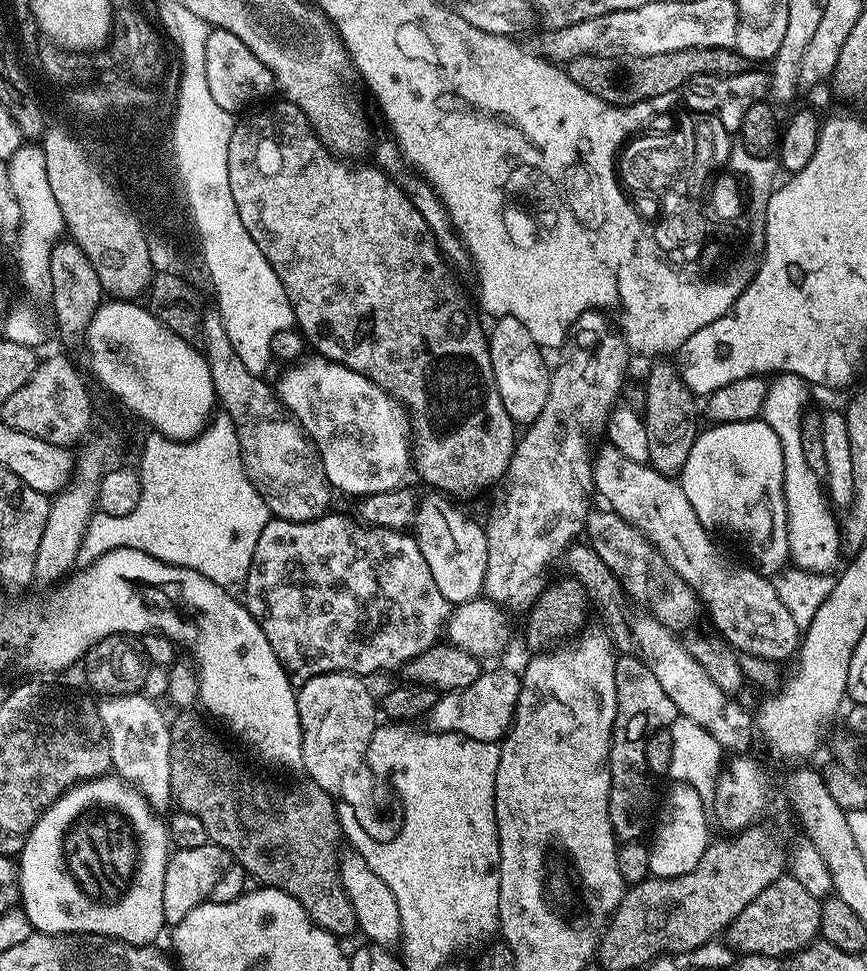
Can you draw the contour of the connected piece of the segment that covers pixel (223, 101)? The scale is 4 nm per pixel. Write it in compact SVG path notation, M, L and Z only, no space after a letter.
M212 28L206 38L206 86L210 86L210 94L214 94L214 102L218 102L222 110L233 114L243 113L267 101L269 99L267 96L274 92L274 81L270 70L262 66L258 58L254 58L250 46L246 46L242 38L230 34L230 30L221 28Z

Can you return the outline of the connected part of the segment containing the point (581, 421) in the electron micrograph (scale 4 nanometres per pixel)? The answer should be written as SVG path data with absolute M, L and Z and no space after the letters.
M593 310L590 312L582 312L572 321L572 327L568 329L568 336L564 340L562 347L559 349L560 361L557 362L556 368L550 372L550 390L546 394L546 406L542 406L542 414L538 414L538 418L534 418L534 422L527 425L523 429L522 435L516 441L516 449L512 455L512 461L506 473L506 485L508 489L504 492L504 501L496 508L496 513L489 518L484 533L488 539L488 549L486 550L486 578L484 579L483 595L492 603L499 605L501 609L509 608L512 612L527 613L537 598L543 594L546 587L546 579L544 575L548 572L548 564L552 564L556 559L565 555L566 549L585 531L585 524L588 520L590 509L593 507L594 501L594 485L592 483L592 461L594 459L594 447L592 448L592 439L595 436L603 437L608 427L608 415L612 409L617 407L618 401L621 399L626 377L624 371L628 368L628 356L630 357L630 349L624 342L623 336L615 327L608 325L608 320L603 311Z

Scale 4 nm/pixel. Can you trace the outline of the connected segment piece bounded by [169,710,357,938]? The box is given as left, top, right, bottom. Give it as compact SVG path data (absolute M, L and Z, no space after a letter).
M180 710L170 720L170 790L175 807L199 818L202 826L206 826L209 841L225 848L253 881L260 880L256 882L263 887L277 888L293 896L319 928L325 928L337 938L355 933L354 906L350 906L350 898L346 898L346 890L342 890L340 859L336 852L336 846L340 840L342 842L342 833L338 804L332 801L335 800L333 793L322 790L322 786L307 778L301 778L297 784L275 784L255 776L236 757L235 750L224 745L223 738L207 724L209 721L197 712Z

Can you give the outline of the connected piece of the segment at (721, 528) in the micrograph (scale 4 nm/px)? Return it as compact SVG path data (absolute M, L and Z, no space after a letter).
M764 419L705 427L678 479L707 532L721 532L737 540L753 560L749 561L765 574L777 574L786 568L790 557L782 442Z

